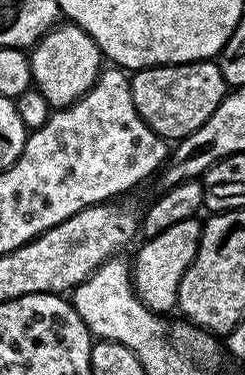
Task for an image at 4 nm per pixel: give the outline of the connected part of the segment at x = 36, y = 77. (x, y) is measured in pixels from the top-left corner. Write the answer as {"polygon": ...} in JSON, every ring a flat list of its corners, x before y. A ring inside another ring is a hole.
{"polygon":[[59,24,48,30,29,50,31,80,34,89,39,90,41,96,45,96,45,100,52,108,72,106,81,96,85,96,85,92,89,92,89,88,99,77,99,71,104,69,105,66,105,59,99,50,99,45,81,27,74,24,63,25]]}

